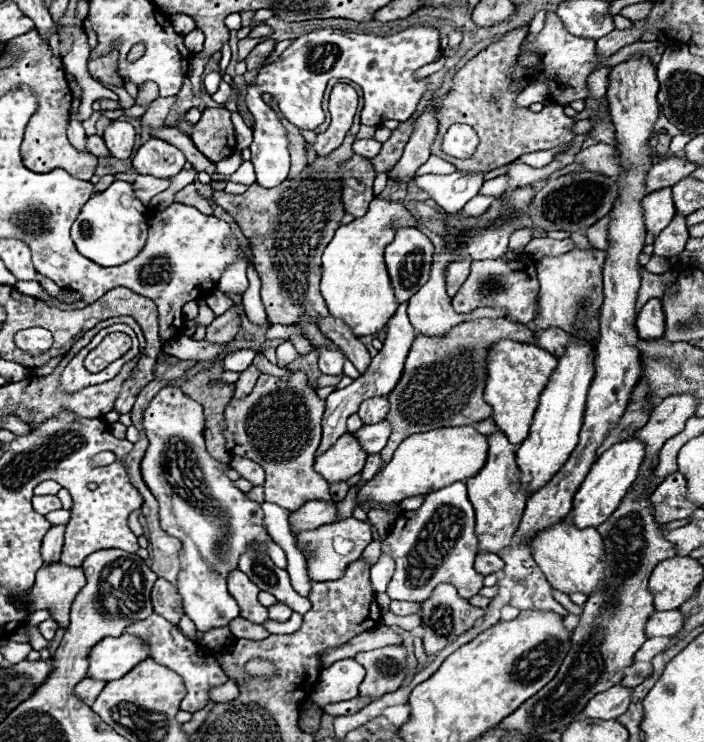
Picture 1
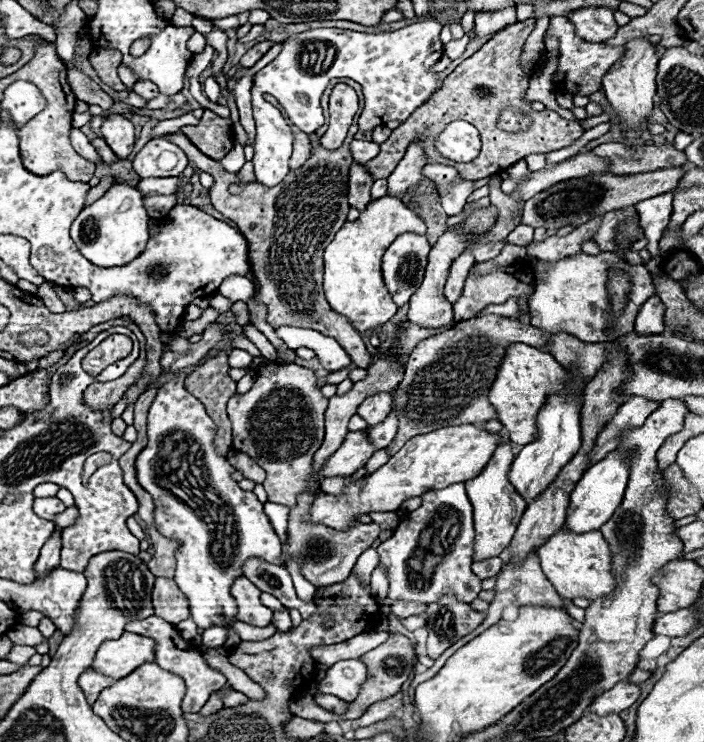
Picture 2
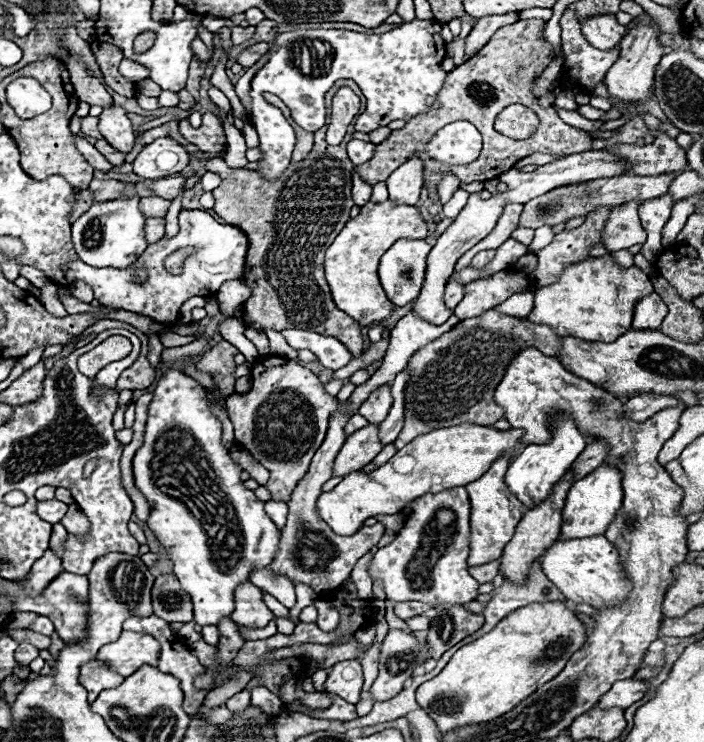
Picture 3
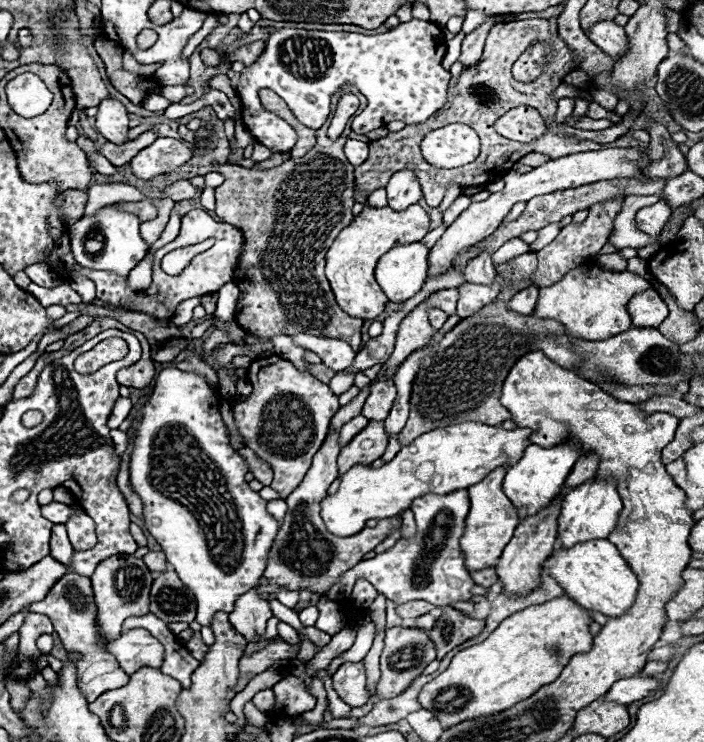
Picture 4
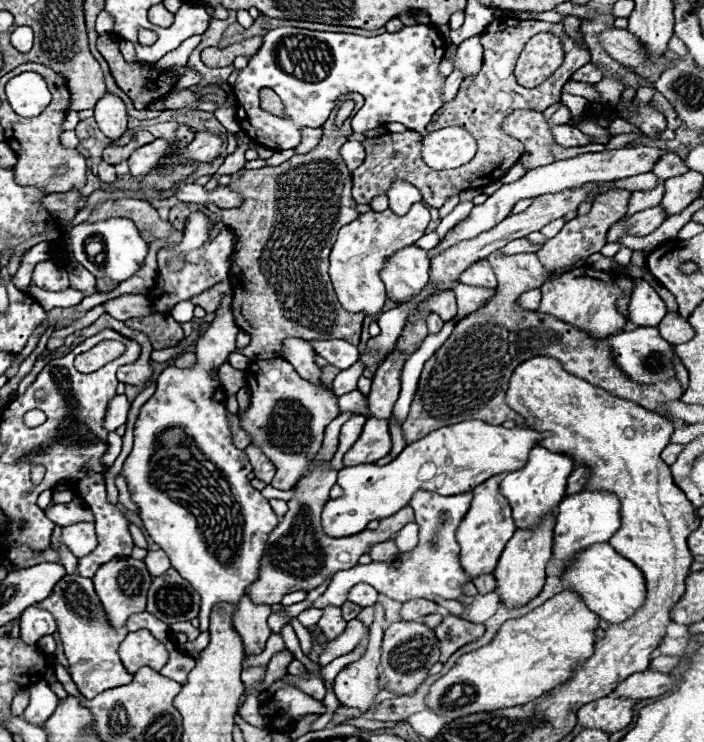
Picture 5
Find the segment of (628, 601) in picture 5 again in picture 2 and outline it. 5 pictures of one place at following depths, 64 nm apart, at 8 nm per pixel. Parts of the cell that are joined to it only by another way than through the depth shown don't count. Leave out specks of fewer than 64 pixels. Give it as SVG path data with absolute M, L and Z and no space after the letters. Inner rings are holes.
M562 528L542 548L538 548L536 554L540 558L546 578L564 598L574 600L576 596L584 596L592 602L600 596L610 594L616 586L616 578L612 574L612 552L600 532L572 534L566 528Z

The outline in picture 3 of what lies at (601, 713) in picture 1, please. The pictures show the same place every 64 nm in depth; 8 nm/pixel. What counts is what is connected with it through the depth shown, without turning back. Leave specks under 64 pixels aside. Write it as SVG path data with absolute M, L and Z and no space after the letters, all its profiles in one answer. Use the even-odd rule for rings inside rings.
M628 678L628 680L618 680L612 684L612 688L600 698L600 708L628 708L630 704L638 702L644 698L648 690L648 682L646 680L636 680L636 678Z

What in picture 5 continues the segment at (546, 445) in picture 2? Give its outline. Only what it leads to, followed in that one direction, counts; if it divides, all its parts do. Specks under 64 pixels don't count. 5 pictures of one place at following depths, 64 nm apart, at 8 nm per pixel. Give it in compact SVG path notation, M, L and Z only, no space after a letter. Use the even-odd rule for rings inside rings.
M542 446L532 448L530 460L522 470L506 474L506 478L500 482L500 494L508 500L508 504L514 510L514 522L520 530L532 530L538 526L542 516L556 510L558 502L566 496L566 478L574 470L574 460L564 454L548 452Z

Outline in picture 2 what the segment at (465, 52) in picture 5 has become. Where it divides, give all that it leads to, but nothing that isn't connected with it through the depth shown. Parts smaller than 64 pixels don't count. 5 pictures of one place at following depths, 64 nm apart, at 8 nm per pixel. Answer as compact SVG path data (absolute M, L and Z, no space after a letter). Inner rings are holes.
M506 8L500 12L482 12L476 14L476 24L474 24L474 36L490 36L496 34L500 28L508 26L508 24L516 24L516 10L514 8Z

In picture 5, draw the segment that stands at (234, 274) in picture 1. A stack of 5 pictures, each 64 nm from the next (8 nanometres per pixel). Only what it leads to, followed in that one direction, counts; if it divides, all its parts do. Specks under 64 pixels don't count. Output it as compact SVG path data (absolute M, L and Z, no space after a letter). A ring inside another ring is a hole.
M226 294L220 308L222 314L200 334L194 346L196 364L192 368L168 366L158 376L158 388L154 396L140 408L134 424L134 448L122 466L122 476L128 482L130 498L138 506L144 528L156 544L168 554L172 566L186 578L200 594L199 630L208 630L208 614L218 602L238 602L244 596L246 582L258 578L258 566L264 552L268 534L278 524L278 516L272 512L268 500L252 488L248 474L252 472L244 450L232 444L232 430L228 424L226 394L218 378L218 368L226 362L228 354L236 350L238 326L232 318L232 294Z

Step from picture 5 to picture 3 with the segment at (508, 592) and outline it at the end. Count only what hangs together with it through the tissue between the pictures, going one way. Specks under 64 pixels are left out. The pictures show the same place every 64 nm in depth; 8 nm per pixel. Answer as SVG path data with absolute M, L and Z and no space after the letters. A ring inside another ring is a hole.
M568 470L568 474L554 486L552 494L540 502L536 508L528 510L518 528L516 528L516 534L514 538L506 544L504 548L504 554L500 556L500 574L504 578L510 578L510 582L522 582L522 578L526 578L526 570L530 570L532 562L540 560L540 556L558 540L560 536L560 522L562 522L562 508L564 508L564 502L566 502L566 494L572 486L572 470Z

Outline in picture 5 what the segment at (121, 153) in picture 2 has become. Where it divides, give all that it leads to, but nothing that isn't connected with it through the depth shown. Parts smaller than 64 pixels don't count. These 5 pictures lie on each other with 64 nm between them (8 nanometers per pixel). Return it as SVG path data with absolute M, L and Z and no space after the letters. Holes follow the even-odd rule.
M106 92L94 106L94 118L98 128L110 140L118 140L126 130L126 106L122 98L112 92Z

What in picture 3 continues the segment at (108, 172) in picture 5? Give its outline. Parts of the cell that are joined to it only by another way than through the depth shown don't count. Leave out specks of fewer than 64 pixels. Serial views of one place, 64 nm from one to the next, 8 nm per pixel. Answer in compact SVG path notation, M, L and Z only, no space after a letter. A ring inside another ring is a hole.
M76 136L76 146L78 146L78 150L82 152L82 156L90 162L90 166L94 166L94 170L102 170L102 172L110 172L110 168L112 168L112 164L110 162L106 162L106 158L92 146L92 144L88 144L84 138L80 138L80 136Z

